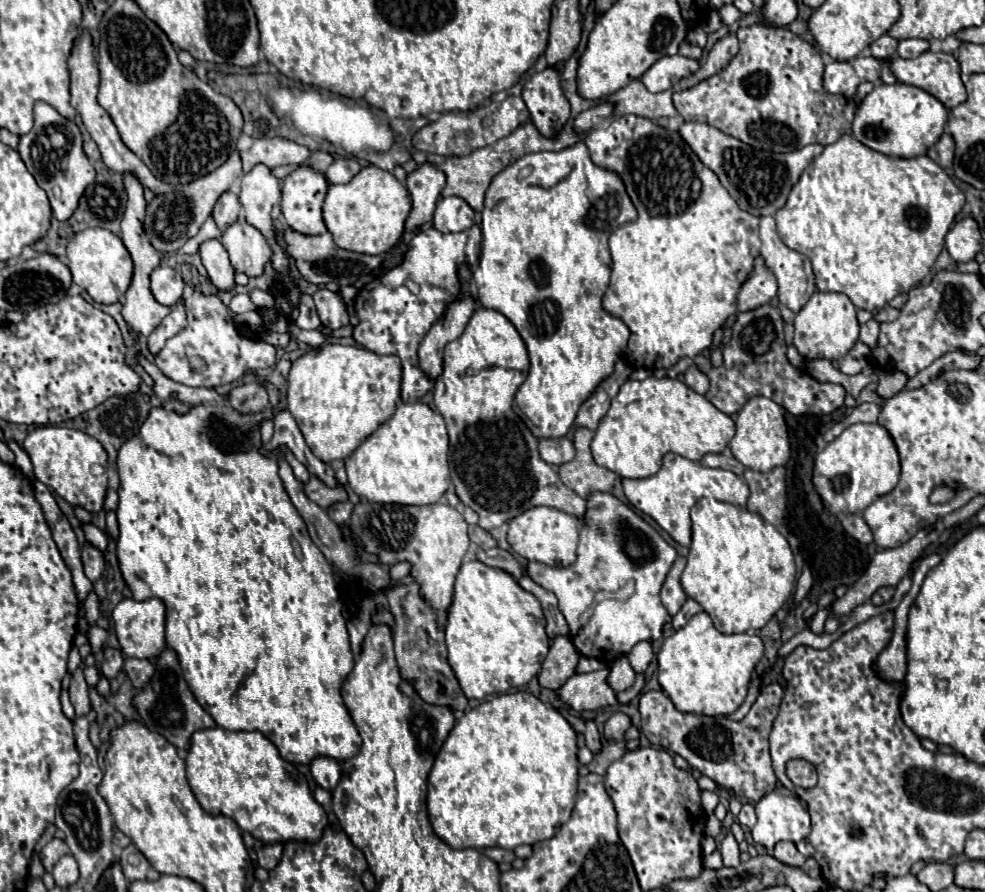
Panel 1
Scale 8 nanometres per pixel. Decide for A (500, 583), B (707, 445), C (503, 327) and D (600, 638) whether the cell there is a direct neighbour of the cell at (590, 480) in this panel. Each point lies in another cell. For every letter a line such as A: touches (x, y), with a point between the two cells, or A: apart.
A: apart
B: touches (595, 461)
C: touches (569, 488)
D: touches (599, 492)

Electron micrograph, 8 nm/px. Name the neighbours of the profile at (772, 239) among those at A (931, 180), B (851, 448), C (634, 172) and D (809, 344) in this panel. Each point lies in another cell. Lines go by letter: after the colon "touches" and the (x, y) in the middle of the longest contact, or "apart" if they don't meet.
A: touches (796, 251)
B: apart
C: touches (758, 236)
D: touches (806, 302)

